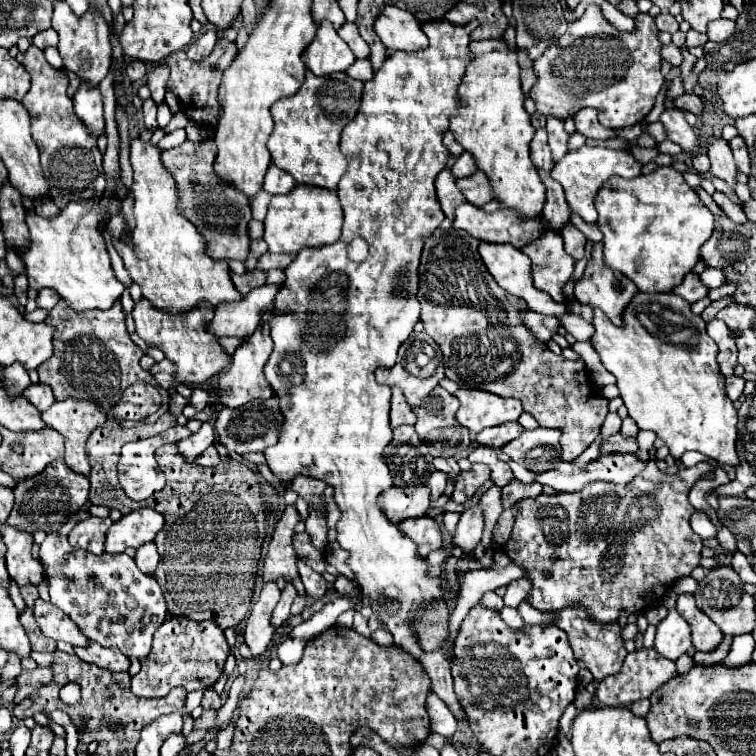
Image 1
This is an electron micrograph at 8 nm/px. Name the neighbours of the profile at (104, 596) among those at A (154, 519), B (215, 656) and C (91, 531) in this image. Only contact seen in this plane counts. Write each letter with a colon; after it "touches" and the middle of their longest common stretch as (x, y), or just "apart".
A: touches (113, 552)
B: touches (152, 639)
C: touches (84, 549)

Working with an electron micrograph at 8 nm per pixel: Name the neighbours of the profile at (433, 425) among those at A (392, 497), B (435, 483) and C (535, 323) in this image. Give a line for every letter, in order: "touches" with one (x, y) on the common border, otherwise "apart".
A: apart
B: apart
C: apart

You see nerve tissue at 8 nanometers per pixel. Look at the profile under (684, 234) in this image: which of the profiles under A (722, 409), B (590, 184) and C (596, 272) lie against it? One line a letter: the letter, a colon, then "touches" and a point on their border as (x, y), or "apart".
A: touches (654, 292)
B: touches (601, 188)
C: touches (617, 270)

